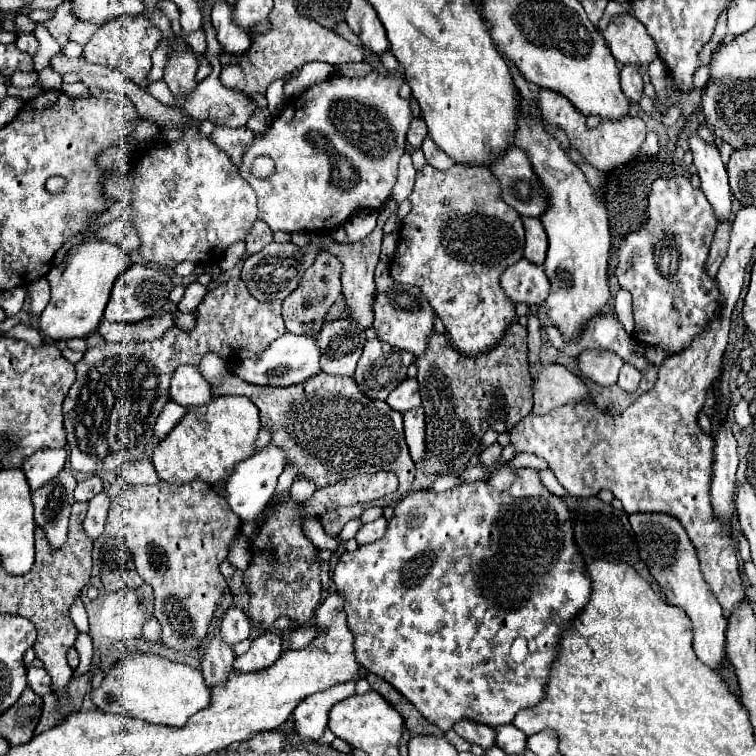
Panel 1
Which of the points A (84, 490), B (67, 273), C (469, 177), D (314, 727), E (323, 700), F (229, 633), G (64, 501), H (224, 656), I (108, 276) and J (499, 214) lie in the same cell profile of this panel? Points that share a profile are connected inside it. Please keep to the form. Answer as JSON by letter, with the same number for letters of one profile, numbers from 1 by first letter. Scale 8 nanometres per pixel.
{"A":1,"B":2,"C":3,"D":4,"E":4,"F":5,"G":6,"H":7,"I":2,"J":3}

